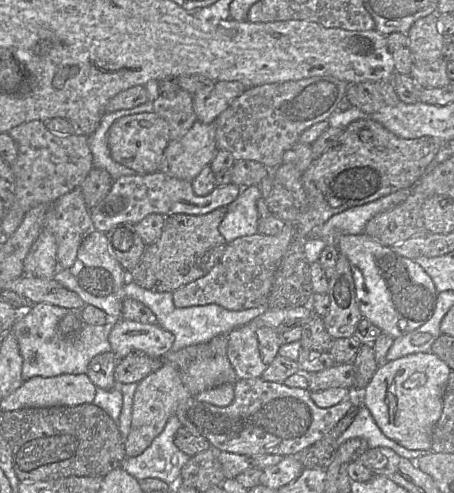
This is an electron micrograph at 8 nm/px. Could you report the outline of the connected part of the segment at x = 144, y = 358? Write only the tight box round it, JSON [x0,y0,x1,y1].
[114,354,164,384]

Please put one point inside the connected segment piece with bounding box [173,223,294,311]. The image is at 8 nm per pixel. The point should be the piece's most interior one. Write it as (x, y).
(242, 279)

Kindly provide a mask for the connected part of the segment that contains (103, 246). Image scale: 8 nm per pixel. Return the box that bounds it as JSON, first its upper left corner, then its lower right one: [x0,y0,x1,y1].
[77,229,128,292]

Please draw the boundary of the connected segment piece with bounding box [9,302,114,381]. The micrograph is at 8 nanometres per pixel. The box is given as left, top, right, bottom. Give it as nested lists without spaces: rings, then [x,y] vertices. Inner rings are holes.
[[[44,302],[31,304],[21,312],[9,331],[17,338],[20,354],[23,357],[21,376],[24,381],[36,376],[86,374],[89,362],[93,357],[111,351],[108,337],[114,325],[113,320],[101,326],[92,326],[82,322],[76,336],[73,339],[66,339],[60,334],[58,324],[70,313],[78,313],[78,311]]]

